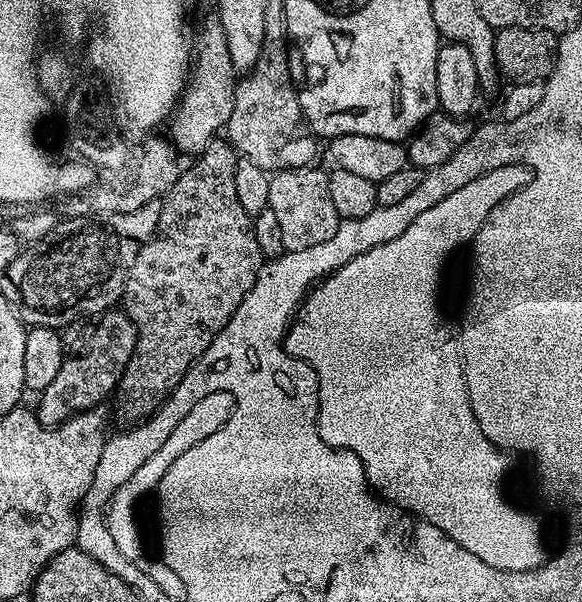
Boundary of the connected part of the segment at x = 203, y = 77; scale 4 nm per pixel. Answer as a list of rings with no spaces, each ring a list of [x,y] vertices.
[[[211,16],[200,26],[200,35],[194,38],[194,61],[190,66],[190,73],[185,81],[184,89],[170,115],[172,122],[172,141],[177,150],[189,156],[198,156],[217,137],[216,134],[227,127],[230,120],[230,112],[234,112],[234,100],[236,99],[236,84],[238,71],[234,68],[234,60],[230,60],[230,47],[226,44],[226,32],[222,32],[222,24],[219,17]]]

